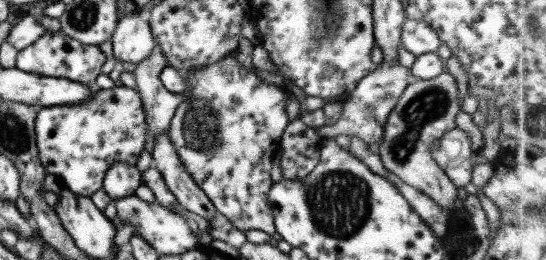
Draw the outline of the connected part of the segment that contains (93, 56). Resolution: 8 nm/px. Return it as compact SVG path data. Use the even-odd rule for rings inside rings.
M60 29L53 31L46 30L34 44L17 51L16 69L29 74L50 76L53 78L66 78L70 81L82 83L98 92L100 89L95 86L98 75L101 74L102 64L106 62L106 55L99 46L90 46L78 42L78 39L70 38Z

